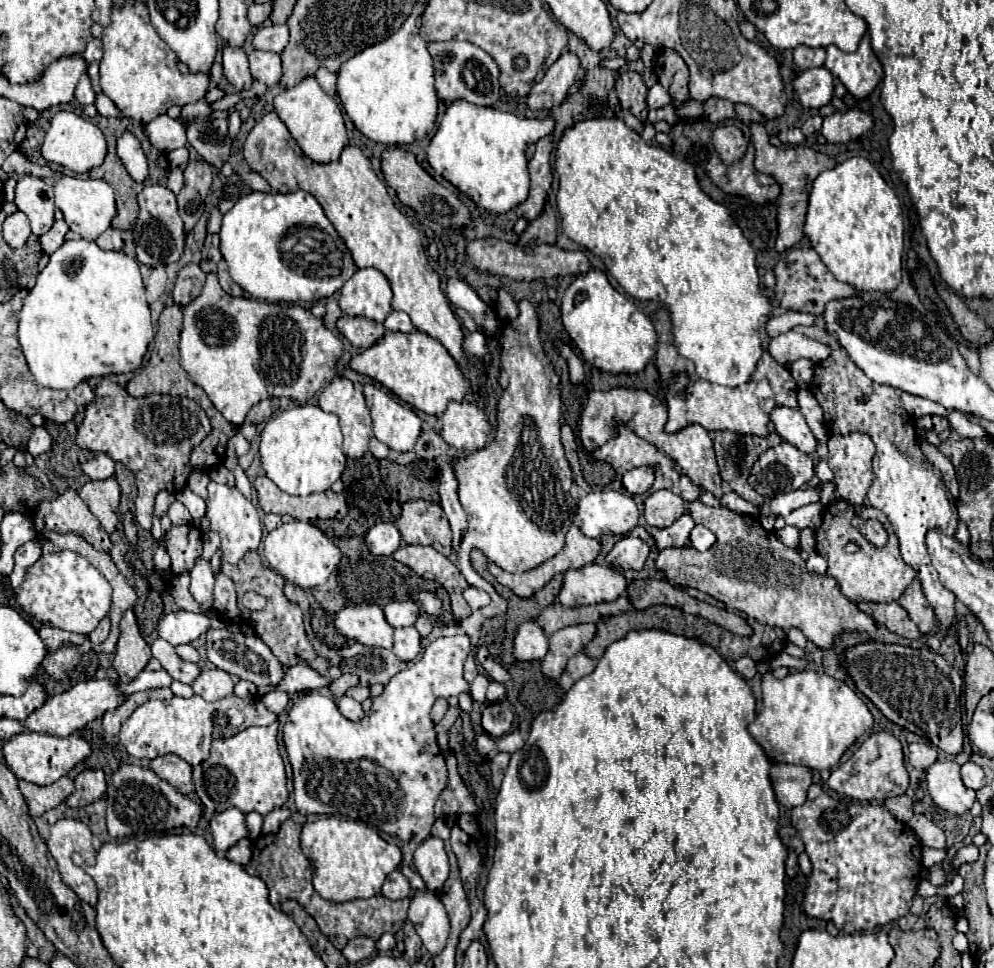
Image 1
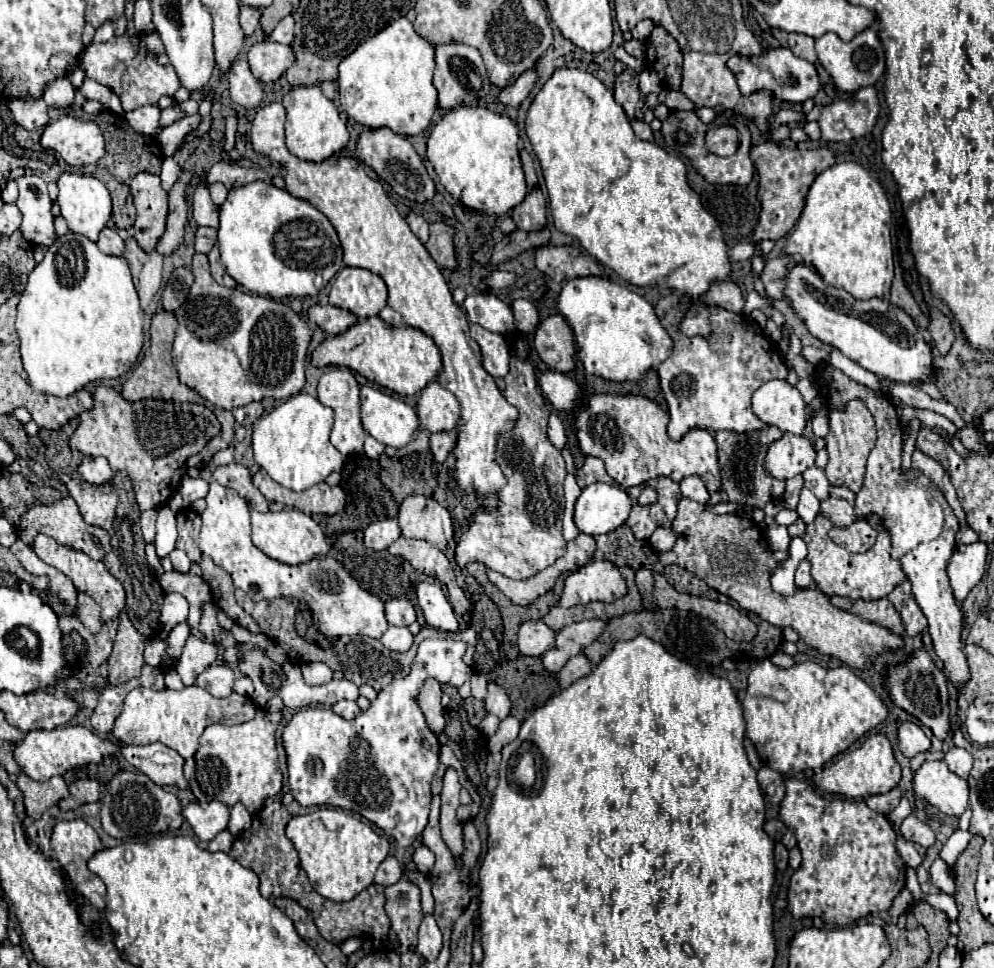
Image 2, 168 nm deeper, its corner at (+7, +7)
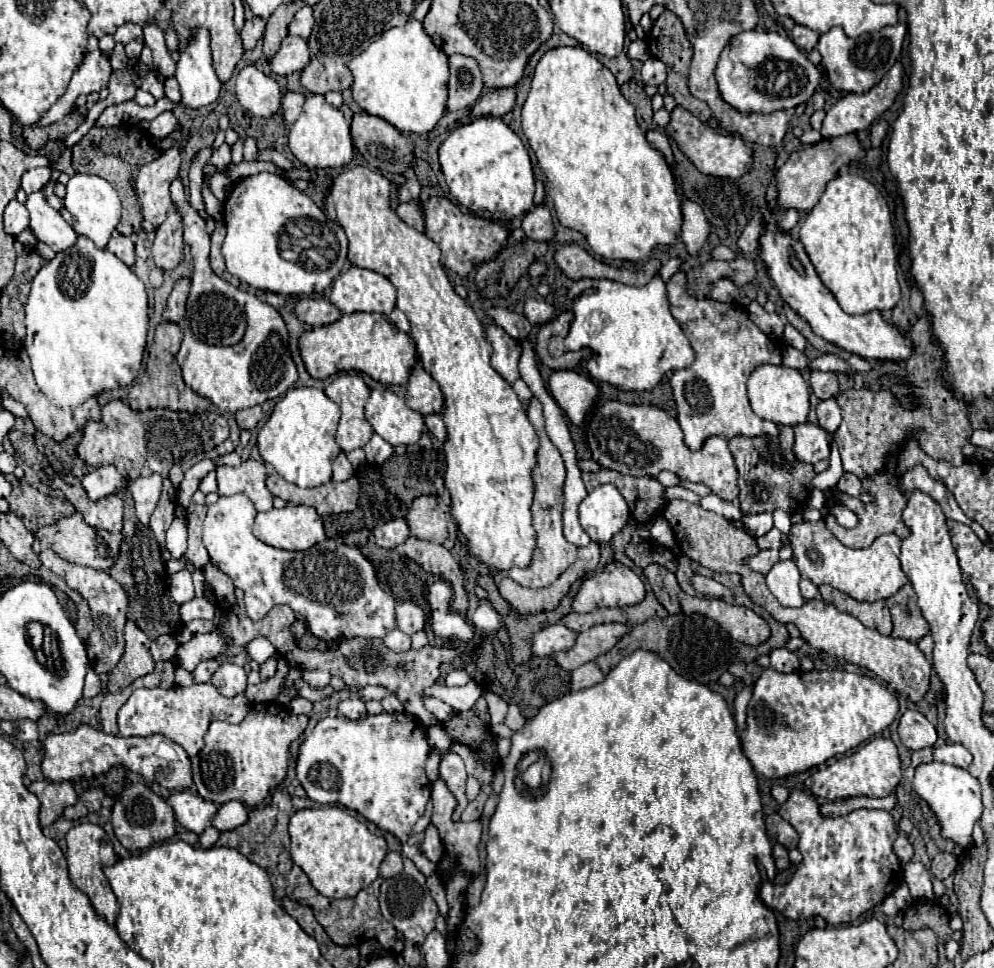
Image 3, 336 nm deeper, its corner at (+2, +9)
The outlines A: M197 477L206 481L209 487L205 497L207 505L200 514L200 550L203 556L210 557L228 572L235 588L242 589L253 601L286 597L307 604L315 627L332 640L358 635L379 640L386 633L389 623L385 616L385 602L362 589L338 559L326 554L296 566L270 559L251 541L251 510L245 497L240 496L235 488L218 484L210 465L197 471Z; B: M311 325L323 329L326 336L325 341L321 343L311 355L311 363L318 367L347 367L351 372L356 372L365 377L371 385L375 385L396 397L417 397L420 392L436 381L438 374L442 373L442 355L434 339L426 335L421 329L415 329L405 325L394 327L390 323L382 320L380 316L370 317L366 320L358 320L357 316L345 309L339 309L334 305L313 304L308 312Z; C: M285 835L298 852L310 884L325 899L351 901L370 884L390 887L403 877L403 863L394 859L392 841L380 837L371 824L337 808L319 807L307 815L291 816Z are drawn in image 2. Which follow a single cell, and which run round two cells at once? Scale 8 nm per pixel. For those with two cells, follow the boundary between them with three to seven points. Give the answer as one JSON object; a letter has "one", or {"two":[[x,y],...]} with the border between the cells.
{"A":"one","B":{"two":[[358,322],[352,324],[344,332],[326,337]]},"C":{"two":[[391,853],[377,867],[373,881]]}}

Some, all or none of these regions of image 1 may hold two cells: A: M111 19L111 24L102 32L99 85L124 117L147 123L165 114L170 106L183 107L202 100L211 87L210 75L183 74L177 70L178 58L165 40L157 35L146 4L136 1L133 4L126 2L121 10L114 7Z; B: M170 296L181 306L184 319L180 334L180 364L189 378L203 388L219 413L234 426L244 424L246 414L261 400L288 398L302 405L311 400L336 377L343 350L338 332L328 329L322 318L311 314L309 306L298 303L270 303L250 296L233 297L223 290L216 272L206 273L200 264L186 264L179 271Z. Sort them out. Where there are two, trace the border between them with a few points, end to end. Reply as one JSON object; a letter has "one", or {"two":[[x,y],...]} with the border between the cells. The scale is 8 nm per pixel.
{"A":"one","B":{"two":[[206,273],[199,295],[182,309]]}}

